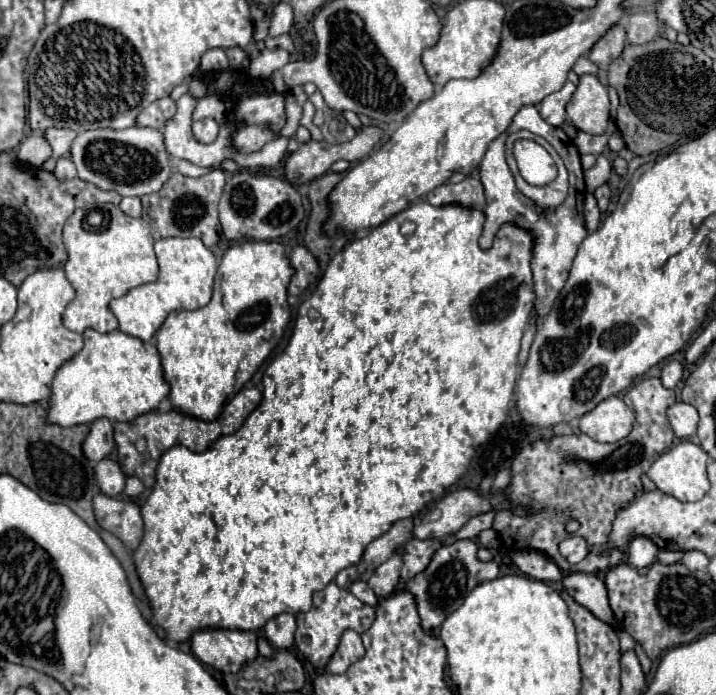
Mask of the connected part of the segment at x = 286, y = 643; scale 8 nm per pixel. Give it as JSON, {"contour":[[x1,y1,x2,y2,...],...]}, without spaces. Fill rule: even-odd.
{"contour":[[280,613,264,625,264,635,276,649,290,649,294,645,294,633,296,619,290,613]]}

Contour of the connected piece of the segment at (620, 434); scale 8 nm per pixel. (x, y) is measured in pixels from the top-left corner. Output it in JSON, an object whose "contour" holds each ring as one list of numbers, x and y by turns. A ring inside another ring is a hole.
{"contour":[[608,397,580,419,580,431,598,443,624,439,634,425,634,411,620,399]]}

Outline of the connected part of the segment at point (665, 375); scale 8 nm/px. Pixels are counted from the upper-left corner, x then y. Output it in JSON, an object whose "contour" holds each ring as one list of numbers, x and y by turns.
{"contour":[[668,361,666,365,664,365,664,369,662,369,662,383,664,383,664,387,676,387,676,383,682,379,682,365,680,365,680,361]]}

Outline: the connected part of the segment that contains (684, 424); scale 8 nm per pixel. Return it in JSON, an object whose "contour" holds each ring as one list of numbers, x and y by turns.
{"contour":[[674,403,668,409,668,421,670,421,678,439,688,439,696,433,698,411,688,403]]}

